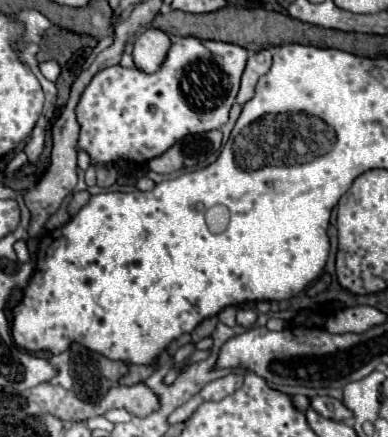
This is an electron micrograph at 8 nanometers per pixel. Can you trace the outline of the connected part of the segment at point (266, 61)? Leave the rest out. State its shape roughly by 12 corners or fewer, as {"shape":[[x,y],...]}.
{"shape":[[269,50],[249,56],[237,102],[245,104],[255,94],[257,80],[269,72]]}

